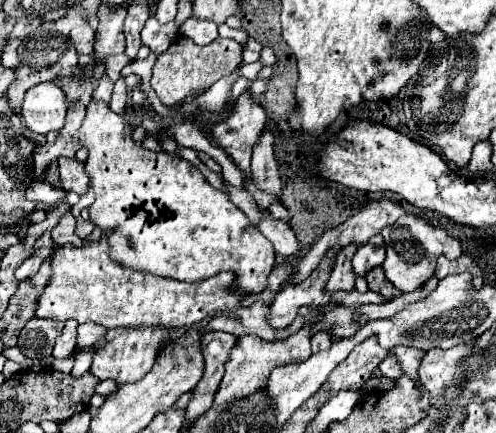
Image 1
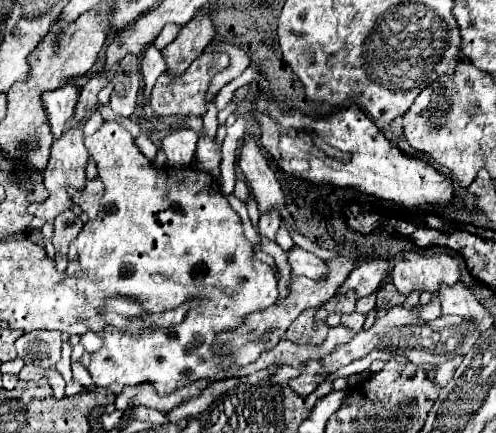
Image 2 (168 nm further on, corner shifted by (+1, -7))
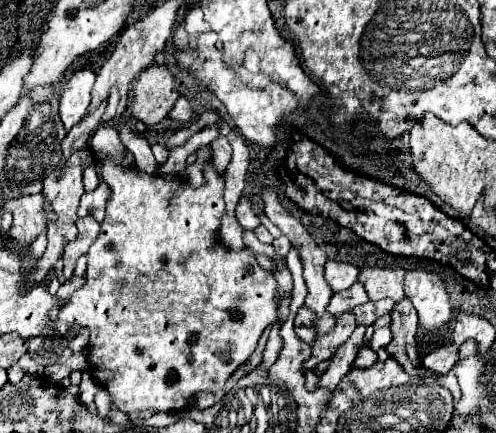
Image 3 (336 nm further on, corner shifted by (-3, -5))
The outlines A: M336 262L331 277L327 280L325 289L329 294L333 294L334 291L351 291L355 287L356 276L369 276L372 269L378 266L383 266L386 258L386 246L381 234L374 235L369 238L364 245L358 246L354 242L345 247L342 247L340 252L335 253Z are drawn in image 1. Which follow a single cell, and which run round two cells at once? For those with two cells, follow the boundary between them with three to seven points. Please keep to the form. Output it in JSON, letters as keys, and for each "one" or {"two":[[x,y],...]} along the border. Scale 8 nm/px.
{"A":{"two":[[358,246],[351,260],[353,272],[356,275]]}}

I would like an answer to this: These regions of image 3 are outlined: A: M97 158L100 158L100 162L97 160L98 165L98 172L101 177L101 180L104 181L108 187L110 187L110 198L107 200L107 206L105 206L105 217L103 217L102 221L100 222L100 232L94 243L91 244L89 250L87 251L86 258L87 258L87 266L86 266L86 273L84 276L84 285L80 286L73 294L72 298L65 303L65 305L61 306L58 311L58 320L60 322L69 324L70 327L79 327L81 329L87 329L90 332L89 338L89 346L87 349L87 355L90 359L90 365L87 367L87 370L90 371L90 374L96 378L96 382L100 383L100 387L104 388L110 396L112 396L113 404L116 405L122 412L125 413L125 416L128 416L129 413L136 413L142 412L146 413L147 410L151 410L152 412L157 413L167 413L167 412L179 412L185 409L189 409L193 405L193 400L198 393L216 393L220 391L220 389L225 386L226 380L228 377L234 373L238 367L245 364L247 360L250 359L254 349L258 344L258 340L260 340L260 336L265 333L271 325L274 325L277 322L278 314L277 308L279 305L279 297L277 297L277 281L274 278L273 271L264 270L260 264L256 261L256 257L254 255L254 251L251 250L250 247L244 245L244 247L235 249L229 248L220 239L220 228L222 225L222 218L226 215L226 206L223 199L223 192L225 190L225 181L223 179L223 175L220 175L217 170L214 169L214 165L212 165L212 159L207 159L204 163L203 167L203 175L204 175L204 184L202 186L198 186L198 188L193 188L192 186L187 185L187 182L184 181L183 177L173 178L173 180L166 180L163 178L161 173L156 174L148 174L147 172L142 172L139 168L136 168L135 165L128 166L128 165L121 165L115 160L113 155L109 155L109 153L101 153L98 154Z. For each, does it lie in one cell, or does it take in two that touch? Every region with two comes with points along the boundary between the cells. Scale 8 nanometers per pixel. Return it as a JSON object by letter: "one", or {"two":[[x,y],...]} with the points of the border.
{"A":"one"}

